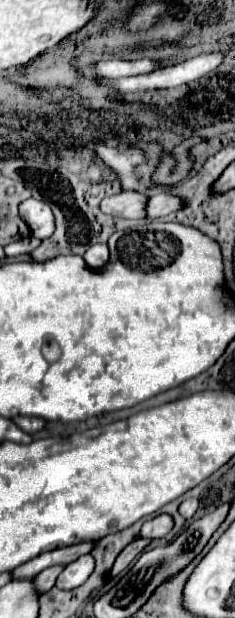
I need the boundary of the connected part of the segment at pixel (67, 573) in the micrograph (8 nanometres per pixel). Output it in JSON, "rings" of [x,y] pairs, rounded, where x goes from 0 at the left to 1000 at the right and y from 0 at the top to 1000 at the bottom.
{"rings":[[[349,898],[323,908],[289,911],[281,921],[255,927],[238,950],[272,953],[272,956],[306,956],[340,947],[366,943],[366,937],[391,930],[400,924],[400,901],[391,898]]]}

